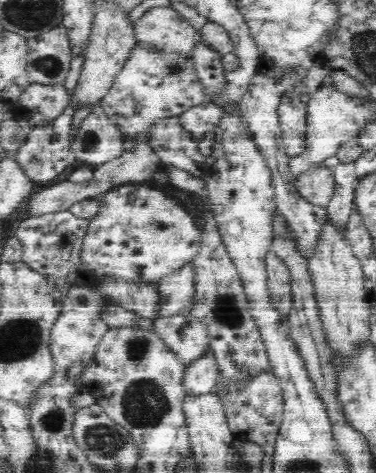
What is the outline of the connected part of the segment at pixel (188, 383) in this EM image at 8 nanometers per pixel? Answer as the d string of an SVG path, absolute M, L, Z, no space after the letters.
M212 351L191 362L185 368L183 387L188 398L200 398L216 393L219 372Z

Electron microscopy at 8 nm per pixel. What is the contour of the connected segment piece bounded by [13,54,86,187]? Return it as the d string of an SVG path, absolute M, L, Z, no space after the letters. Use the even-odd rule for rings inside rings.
M78 54L72 60L69 75L63 84L69 98L69 102L64 106L64 110L54 120L48 120L49 124L42 122L41 124L32 125L26 140L24 140L24 144L18 148L18 152L14 152L14 161L24 171L24 175L32 180L37 187L43 187L46 185L46 182L56 180L70 164L75 164L74 157L69 152L72 130L70 123L72 118L74 118L74 112L78 108L75 96L79 91L79 82L84 64L86 64L86 56L84 54Z

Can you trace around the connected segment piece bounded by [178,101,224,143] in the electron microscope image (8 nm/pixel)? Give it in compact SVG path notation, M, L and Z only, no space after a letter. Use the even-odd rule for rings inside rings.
M208 101L200 106L186 110L178 116L182 129L192 137L192 141L199 143L204 141L204 134L213 130L220 120L224 110Z

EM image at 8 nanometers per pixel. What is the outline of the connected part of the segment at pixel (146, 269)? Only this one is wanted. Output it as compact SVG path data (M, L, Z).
M126 183L117 187L113 187L112 190L107 190L105 193L99 194L96 197L99 202L99 211L91 217L90 226L87 228L87 235L84 237L84 250L82 252L82 260L84 264L100 278L102 274L106 276L114 276L114 279L128 280L134 283L156 283L161 281L162 278L166 277L168 274L174 273L176 270L182 269L182 266L190 265L192 259L197 256L200 250L202 237L201 230L196 226L196 220L190 216L188 211L183 205L178 205L172 198L166 196L164 192L157 189L155 185L150 185L149 183Z

